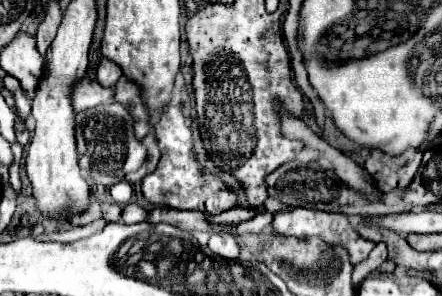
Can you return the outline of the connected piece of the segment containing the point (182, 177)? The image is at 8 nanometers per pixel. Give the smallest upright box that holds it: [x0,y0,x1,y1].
[142,103,238,215]

